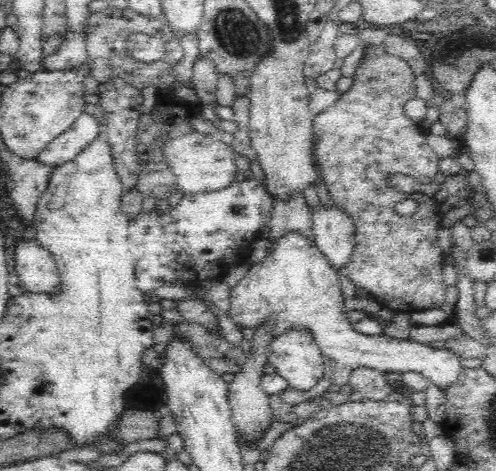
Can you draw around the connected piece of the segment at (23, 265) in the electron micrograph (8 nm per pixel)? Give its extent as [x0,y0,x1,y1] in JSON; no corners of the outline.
[15,241,63,296]

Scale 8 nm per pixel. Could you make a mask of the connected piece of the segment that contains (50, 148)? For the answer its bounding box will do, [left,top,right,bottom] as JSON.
[32,113,103,168]

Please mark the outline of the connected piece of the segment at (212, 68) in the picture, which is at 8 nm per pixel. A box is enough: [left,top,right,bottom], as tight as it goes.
[191,56,219,122]

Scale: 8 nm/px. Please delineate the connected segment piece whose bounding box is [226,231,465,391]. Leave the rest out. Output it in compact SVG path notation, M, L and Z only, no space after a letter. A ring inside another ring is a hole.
M302 231L285 232L277 238L268 250L268 254L259 263L249 264L244 277L231 288L230 304L227 315L240 330L258 330L260 326L271 326L270 343L290 330L305 330L318 344L324 358L324 374L326 380L347 389L351 372L358 367L368 367L383 373L415 372L430 381L432 386L445 391L458 382L460 374L465 369L463 357L448 348L432 348L427 344L418 344L406 339L390 338L384 334L370 336L362 335L354 328L348 319L348 311L344 307L344 292L338 267L334 267L313 237L304 235Z

